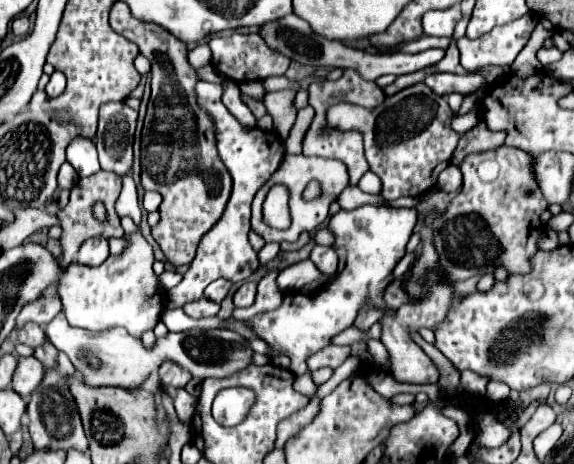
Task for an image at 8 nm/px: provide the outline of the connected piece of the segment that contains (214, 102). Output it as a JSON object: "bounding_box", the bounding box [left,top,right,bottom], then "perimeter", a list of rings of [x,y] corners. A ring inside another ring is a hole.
{"bounding_box":[164,82,284,312],"perimeter":[[[198,82],[196,86],[200,106],[208,110],[208,114],[216,122],[216,140],[218,140],[218,152],[220,158],[224,160],[230,176],[232,176],[232,194],[228,200],[228,206],[222,214],[222,218],[208,230],[200,244],[198,244],[198,254],[192,260],[188,272],[182,276],[180,284],[174,288],[166,290],[164,296],[164,312],[182,308],[186,302],[202,298],[204,286],[218,278],[226,278],[230,282],[240,282],[246,280],[256,268],[258,268],[258,254],[252,250],[248,242],[248,230],[250,230],[250,204],[256,192],[268,182],[268,178],[278,170],[282,158],[284,158],[284,146],[282,140],[274,132],[266,132],[260,128],[244,128],[236,118],[224,108],[222,104],[222,92],[224,88],[220,84],[210,84],[210,82]]]}

